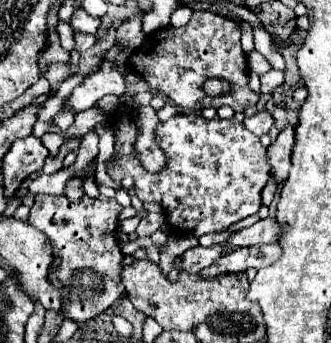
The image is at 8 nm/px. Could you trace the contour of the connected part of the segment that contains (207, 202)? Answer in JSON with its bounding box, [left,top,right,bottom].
[105,112,269,238]

